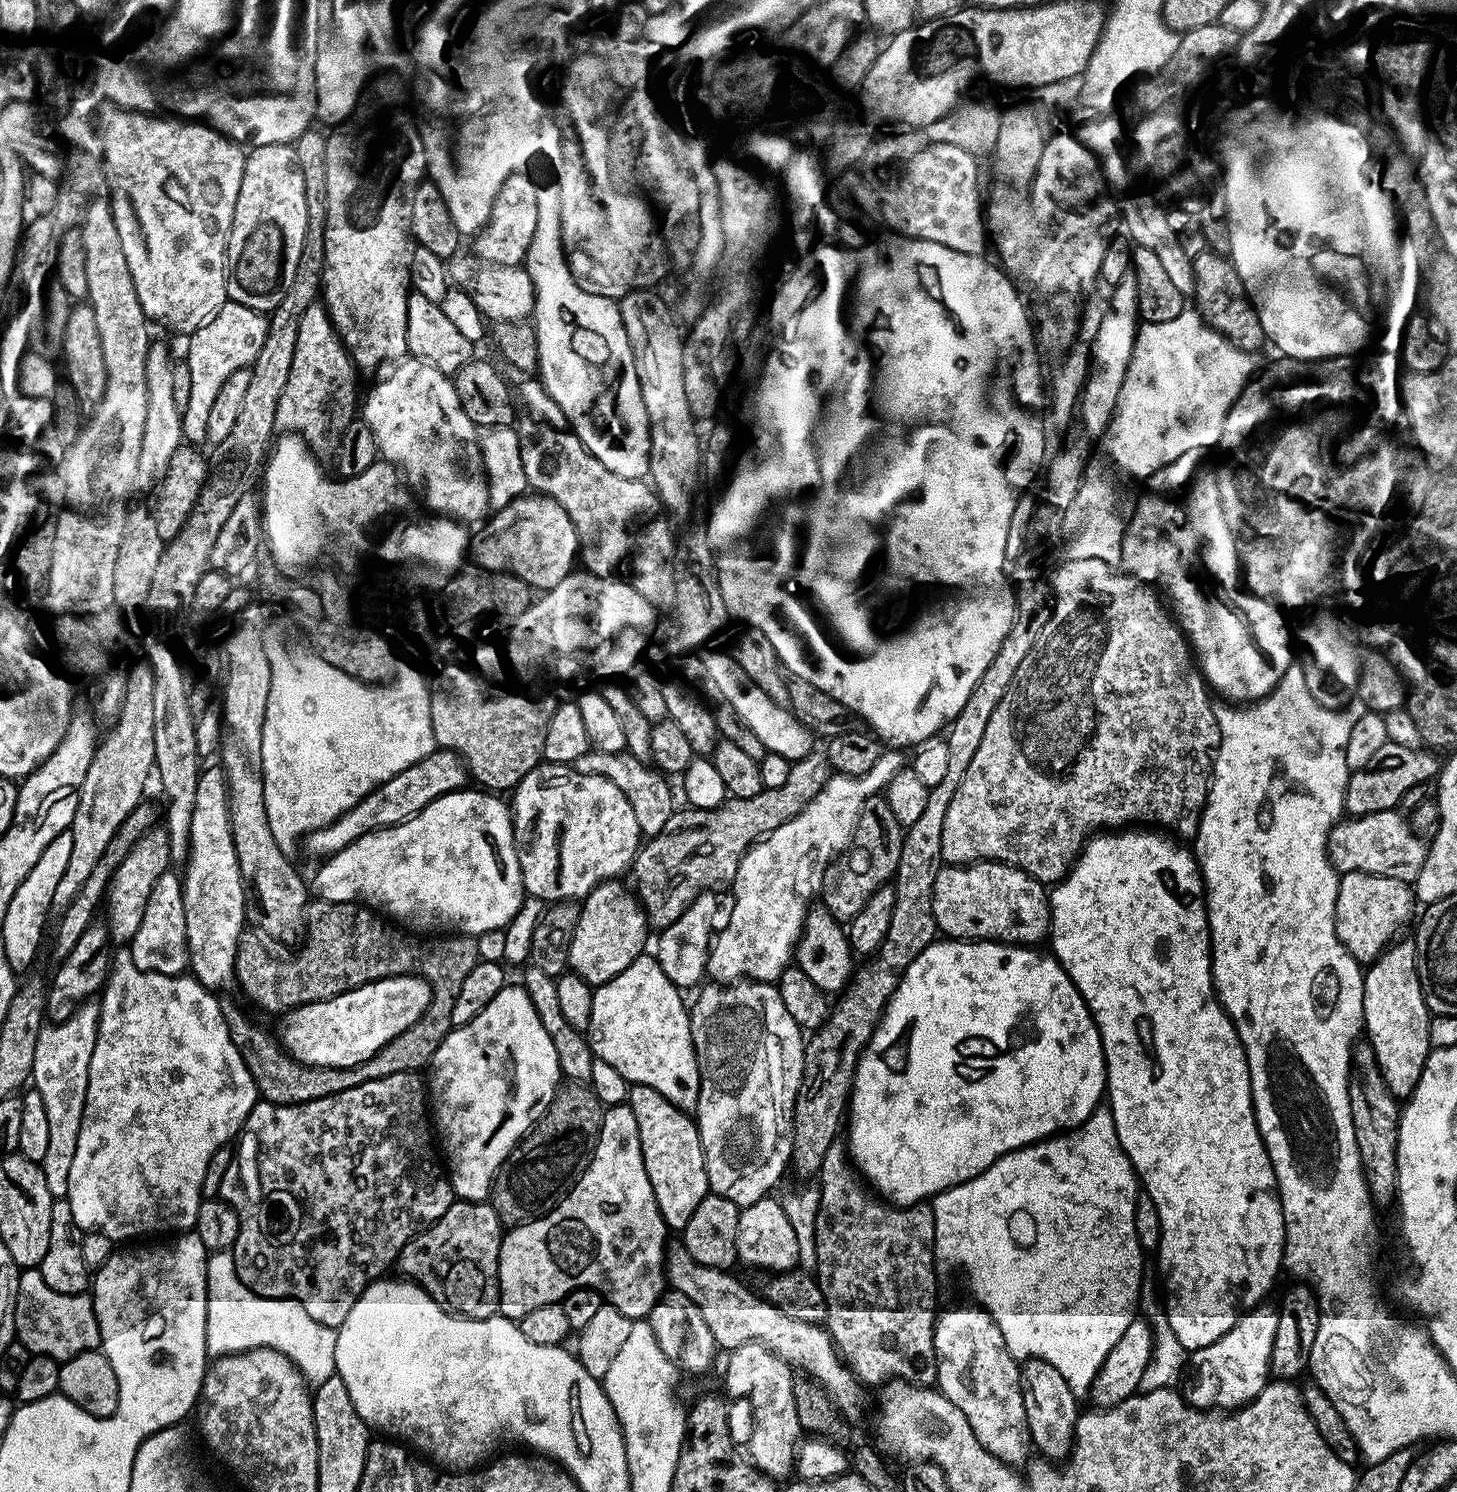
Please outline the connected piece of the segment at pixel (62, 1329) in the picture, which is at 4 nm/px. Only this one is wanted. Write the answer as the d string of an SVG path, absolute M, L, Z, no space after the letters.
M25 1268L21 1271L16 1295L15 1339L25 1344L29 1353L49 1356L63 1362L79 1352L99 1349L101 1347L100 1335L102 1335L102 1329L99 1322L96 1321L96 1307L92 1304L91 1295L58 1294L58 1290L50 1290L50 1286L46 1286L39 1268Z

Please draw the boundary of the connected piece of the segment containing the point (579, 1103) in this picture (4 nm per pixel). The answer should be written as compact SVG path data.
M561 1083L544 1113L504 1159L492 1179L490 1203L501 1225L517 1228L533 1219L538 1210L557 1208L570 1189L576 1187L578 1177L588 1169L592 1151L600 1141L605 1111L605 1105L587 1083Z

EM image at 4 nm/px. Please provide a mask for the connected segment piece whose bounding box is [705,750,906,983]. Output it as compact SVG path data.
M900 750L881 751L878 762L866 774L861 776L829 775L828 780L792 819L776 827L767 836L752 844L744 852L742 862L730 882L732 888L732 906L724 926L713 933L709 940L708 958L705 975L715 983L735 983L741 979L773 983L785 971L795 953L795 946L803 931L804 915L813 901L812 887L825 879L828 859L832 852L843 853L852 843L856 825L860 823L860 814L865 811L870 797L883 793L890 778L906 766L906 756Z

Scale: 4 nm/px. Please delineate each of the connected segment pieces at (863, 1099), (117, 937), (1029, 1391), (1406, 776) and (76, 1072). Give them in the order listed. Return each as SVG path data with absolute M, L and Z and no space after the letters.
M940 938L926 946L926 950L922 950L922 954L914 958L914 962L910 962L904 977L898 982L898 990L894 990L890 1002L884 1008L884 1015L881 1016L870 1042L864 1047L864 1052L856 1064L852 1095L848 1097L846 1109L848 1155L856 1171L866 1181L867 1187L881 1201L897 1208L908 1208L911 1204L931 1201L939 1192L982 1174L1006 1153L1076 1128L1086 1122L1086 1118L1090 1118L1095 1108L1101 1107L1106 1096L1108 1068L1104 1065L1104 1047L1100 1041L1098 1026L1082 994L1056 957L1047 951L1036 951L1040 950L1032 946L1017 946L995 940Z
M155 826L137 838L126 858L112 873L109 880L106 907L108 921L106 927L111 943L127 945L138 934L138 926L142 923L142 910L146 910L146 901L150 898L150 890L154 882L170 868L170 838L164 826Z
M1025 1360L1020 1364L1020 1389L1022 1402L1026 1406L1026 1426L1032 1439L1031 1447L1041 1457L1060 1462L1072 1450L1072 1439L1076 1437L1076 1419L1080 1417L1081 1405L1078 1397L1066 1386L1066 1378L1050 1366L1050 1362Z
M1387 743L1382 750L1377 750L1374 758L1365 768L1355 769L1348 777L1346 794L1344 795L1344 812L1349 817L1365 816L1375 812L1386 812L1399 805L1402 794L1410 790L1410 786L1427 785L1428 779L1438 772L1437 753L1424 746L1411 748L1401 744Z
M95 999L85 1000L61 1024L45 1023L38 1034L38 1043L34 1045L30 1084L34 1091L42 1094L42 1102L46 1102L46 1122L50 1122L50 1150L46 1150L42 1167L46 1182L56 1198L64 1198L68 1194L70 1166L74 1162L74 1150L78 1150L78 1130L82 1126L82 1114L86 1106L90 1057L94 1055L99 1021L99 1003Z

